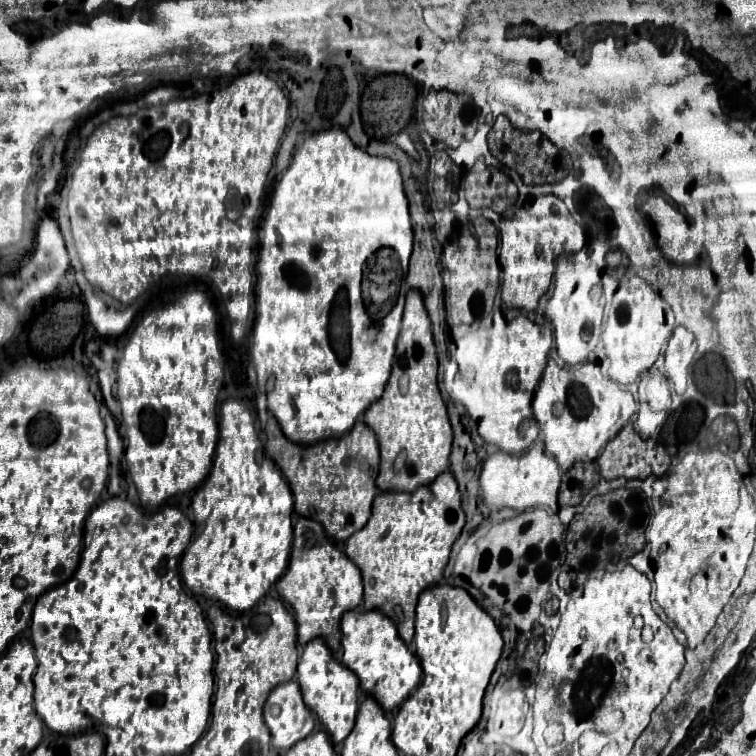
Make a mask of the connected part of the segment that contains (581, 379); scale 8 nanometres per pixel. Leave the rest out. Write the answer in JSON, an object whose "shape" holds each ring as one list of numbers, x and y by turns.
{"shape":[[556,364,546,366,532,408,540,426,544,452,548,452,564,472,570,470,574,462,596,460,638,410,632,392,620,388,616,382,596,376,596,372,568,372,568,368,556,368]]}

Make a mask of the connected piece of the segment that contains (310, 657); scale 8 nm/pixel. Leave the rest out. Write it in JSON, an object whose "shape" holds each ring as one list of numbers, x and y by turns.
{"shape":[[316,638,306,644,304,656,300,656,298,660,298,684,302,688,302,698,306,706,326,726,332,744,340,744,350,734,356,720,358,694,360,694,356,676,352,676,352,672,334,658,334,654,326,648,322,638]]}

